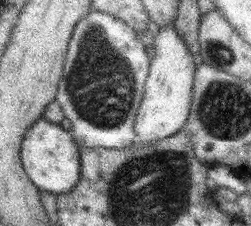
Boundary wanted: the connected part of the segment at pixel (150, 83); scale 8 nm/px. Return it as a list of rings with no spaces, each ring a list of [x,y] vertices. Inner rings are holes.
[[[172,24],[160,27],[154,37],[153,48],[155,55],[150,58],[142,100],[133,123],[135,140],[129,147],[149,146],[176,133],[185,124],[191,106],[196,65],[193,64],[193,55],[187,50],[182,38],[177,36]]]

